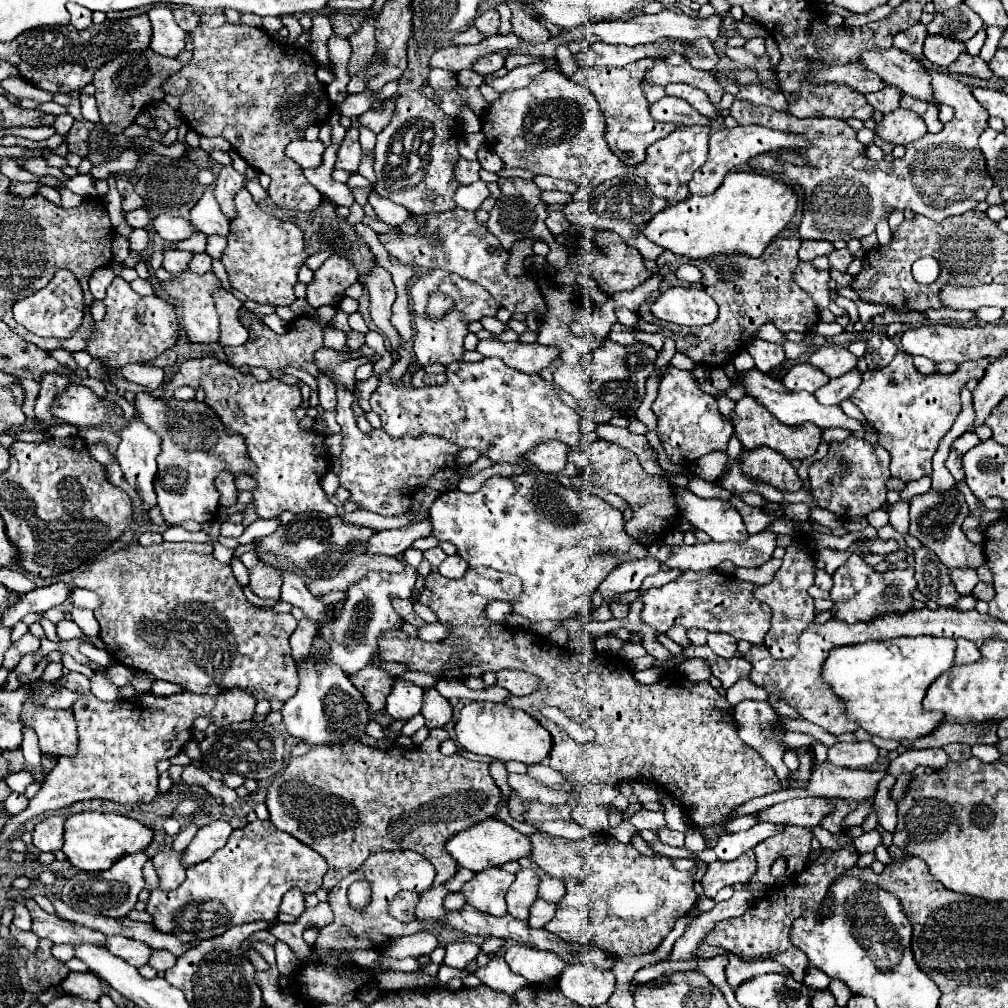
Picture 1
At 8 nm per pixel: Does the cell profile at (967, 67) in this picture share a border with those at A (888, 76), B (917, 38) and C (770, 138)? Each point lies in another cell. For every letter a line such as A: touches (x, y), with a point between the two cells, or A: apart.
A: apart
B: apart
C: apart

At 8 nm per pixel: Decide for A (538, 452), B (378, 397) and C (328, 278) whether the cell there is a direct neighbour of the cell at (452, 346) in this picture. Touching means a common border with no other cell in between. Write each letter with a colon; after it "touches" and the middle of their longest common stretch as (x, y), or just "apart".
A: apart
B: touches (453, 361)
C: apart

